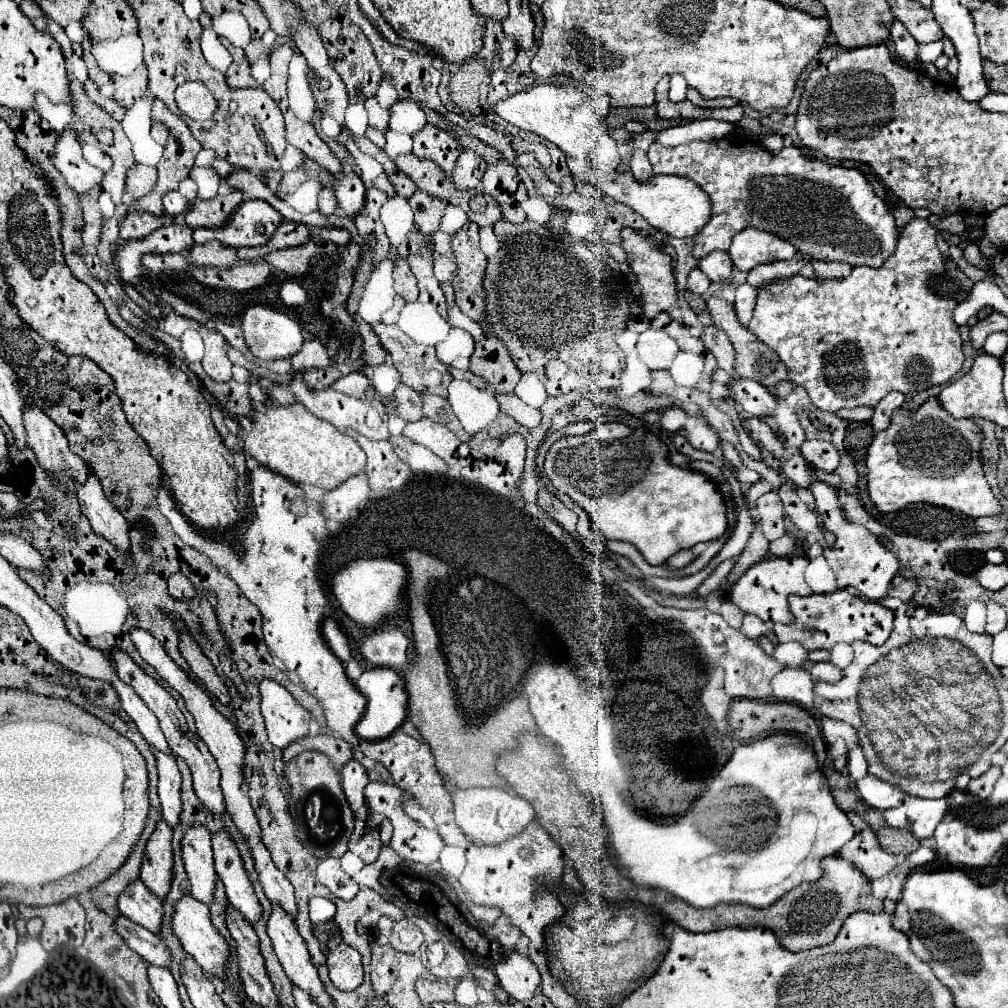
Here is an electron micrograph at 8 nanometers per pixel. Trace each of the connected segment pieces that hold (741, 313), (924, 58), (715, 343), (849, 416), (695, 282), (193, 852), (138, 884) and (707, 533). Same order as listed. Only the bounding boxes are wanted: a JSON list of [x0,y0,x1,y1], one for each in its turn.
[[734,283,757,326],[917,41,943,63],[703,327,737,379],[837,407,873,421],[687,271,709,291],[181,825,217,903],[117,877,163,933],[545,423,727,565]]

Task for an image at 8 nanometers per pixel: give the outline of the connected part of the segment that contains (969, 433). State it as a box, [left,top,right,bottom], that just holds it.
[867,397,1003,517]

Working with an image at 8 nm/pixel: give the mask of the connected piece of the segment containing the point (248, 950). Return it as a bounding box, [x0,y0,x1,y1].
[225,905,277,1007]

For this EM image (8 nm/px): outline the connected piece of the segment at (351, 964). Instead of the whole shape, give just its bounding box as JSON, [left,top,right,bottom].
[327,943,363,991]

